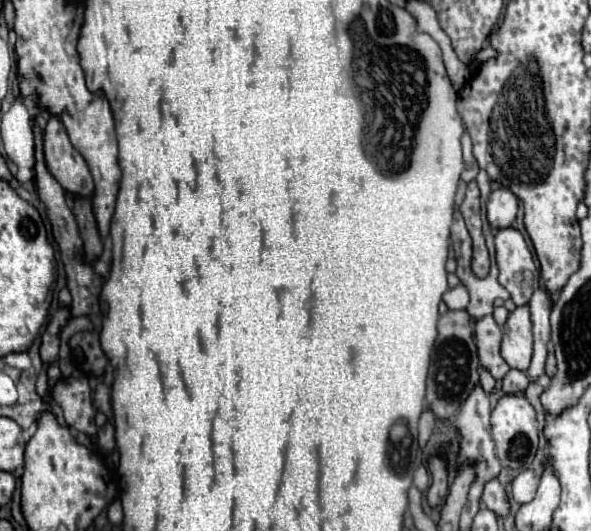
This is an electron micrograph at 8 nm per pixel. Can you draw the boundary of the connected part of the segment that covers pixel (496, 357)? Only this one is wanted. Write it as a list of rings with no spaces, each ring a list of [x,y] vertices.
[[[486,315],[476,321],[476,345],[478,345],[478,357],[480,365],[492,373],[494,379],[502,379],[510,367],[500,355],[500,343],[502,343],[502,329],[494,321],[492,315]]]

